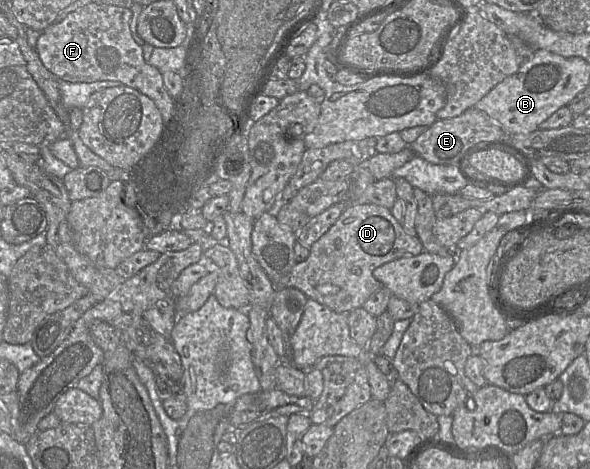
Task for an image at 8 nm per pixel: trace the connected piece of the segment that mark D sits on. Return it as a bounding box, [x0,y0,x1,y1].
[288,204,422,314]

